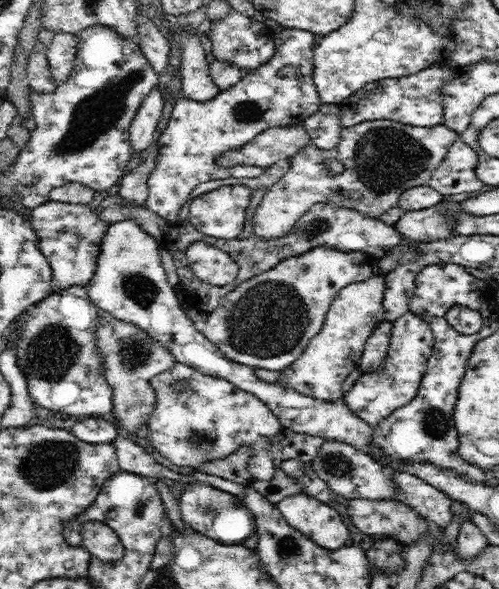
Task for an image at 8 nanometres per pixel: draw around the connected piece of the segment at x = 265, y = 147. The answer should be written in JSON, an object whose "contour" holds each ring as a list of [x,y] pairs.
{"contour":[[[304,123],[275,126],[261,132],[253,141],[235,151],[217,156],[217,165],[223,168],[245,164],[268,169],[278,160],[289,159],[311,144]]]}

